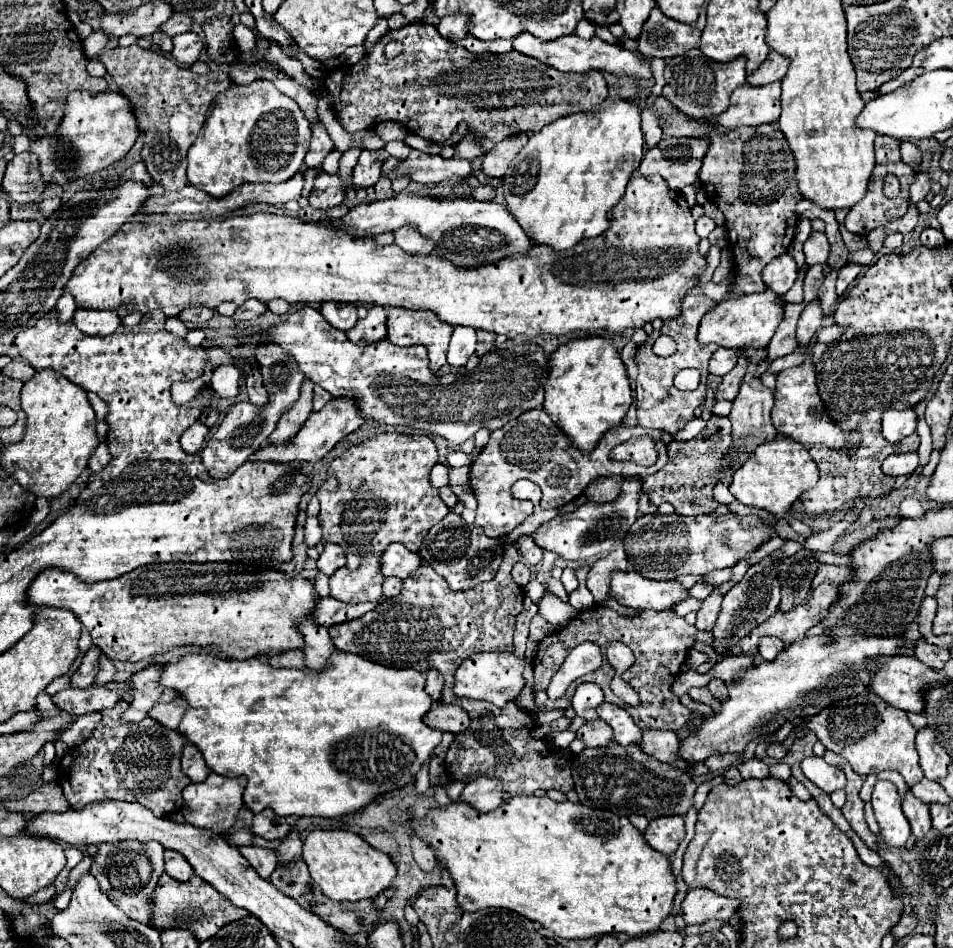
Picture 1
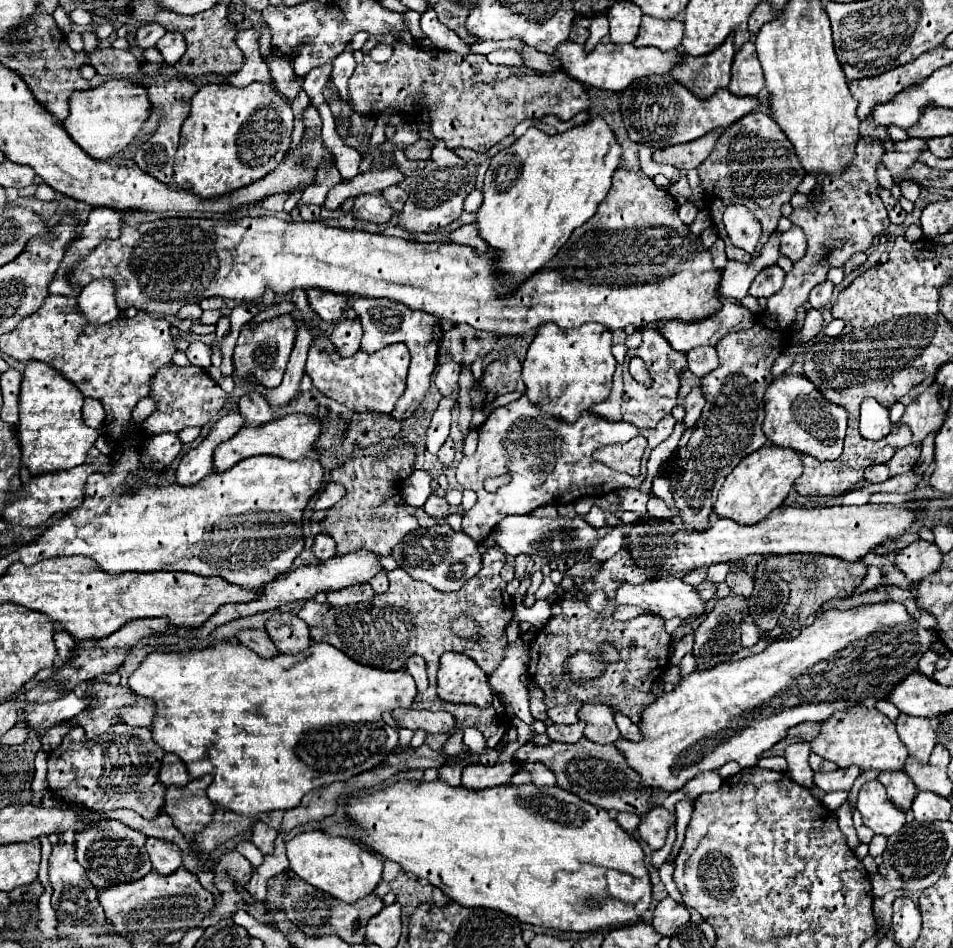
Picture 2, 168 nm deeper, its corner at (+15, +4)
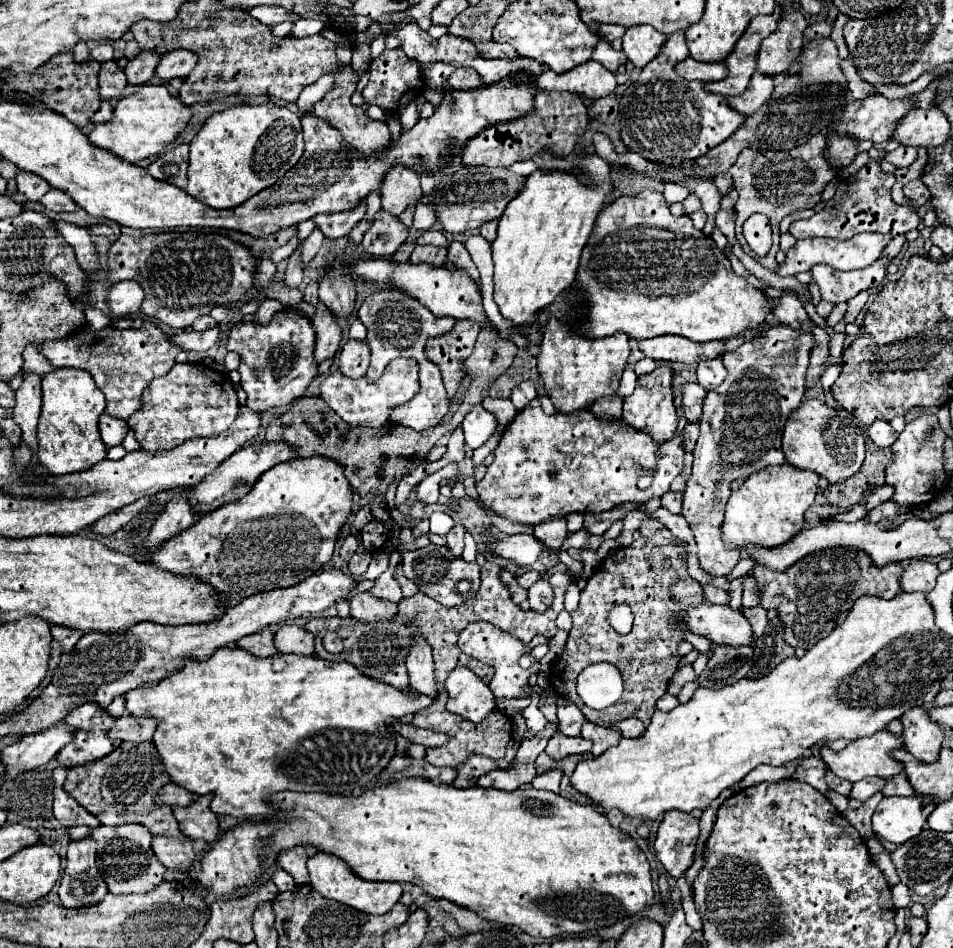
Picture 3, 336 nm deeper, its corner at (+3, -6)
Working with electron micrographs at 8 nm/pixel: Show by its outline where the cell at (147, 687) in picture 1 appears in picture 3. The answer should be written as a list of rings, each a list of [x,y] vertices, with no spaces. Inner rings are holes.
[[[85,702],[69,716],[65,722],[75,728],[73,740],[55,756],[57,762],[65,768],[99,760],[113,752],[121,742],[109,738],[109,730],[115,724],[113,718],[105,708],[95,702]]]

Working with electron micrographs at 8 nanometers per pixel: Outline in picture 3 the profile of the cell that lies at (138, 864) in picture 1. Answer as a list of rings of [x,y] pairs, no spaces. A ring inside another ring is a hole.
[[[125,824],[125,826],[99,826],[91,830],[91,838],[97,842],[97,866],[111,894],[125,892],[151,892],[165,878],[165,866],[159,864],[155,852],[151,850],[151,832],[141,824]]]

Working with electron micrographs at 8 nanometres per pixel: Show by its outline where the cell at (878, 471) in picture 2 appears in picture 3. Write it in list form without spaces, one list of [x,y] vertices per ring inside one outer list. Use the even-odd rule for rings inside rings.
[[[883,484],[883,486],[875,488],[875,490],[869,494],[867,502],[865,502],[867,510],[871,510],[871,508],[879,506],[879,504],[881,504],[881,502],[885,502],[885,500],[891,500],[891,498],[893,498],[893,492],[895,492],[895,488],[893,488],[893,486],[889,486],[889,484]]]

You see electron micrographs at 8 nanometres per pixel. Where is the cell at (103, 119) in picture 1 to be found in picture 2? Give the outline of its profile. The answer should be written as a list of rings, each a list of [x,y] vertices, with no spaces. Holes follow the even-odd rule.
[[[125,78],[107,80],[93,90],[75,92],[69,100],[69,108],[71,112],[63,126],[67,128],[69,136],[95,160],[107,160],[129,146],[151,114],[151,102],[145,94],[145,86]]]

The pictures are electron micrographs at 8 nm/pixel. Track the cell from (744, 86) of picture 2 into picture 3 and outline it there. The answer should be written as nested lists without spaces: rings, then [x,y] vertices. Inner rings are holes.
[[[755,72],[751,76],[749,88],[737,98],[729,98],[729,106],[737,108],[737,112],[749,116],[749,114],[757,112],[771,98],[773,88],[775,88],[775,76]]]

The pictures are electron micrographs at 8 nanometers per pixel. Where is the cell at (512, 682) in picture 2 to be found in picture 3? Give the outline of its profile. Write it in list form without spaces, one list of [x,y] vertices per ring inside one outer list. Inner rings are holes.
[[[473,622],[459,634],[457,646],[467,656],[473,656],[495,668],[495,680],[489,682],[489,688],[493,690],[495,698],[531,698],[531,686],[527,682],[531,672],[519,666],[519,658],[525,654],[525,646],[521,640],[511,636],[509,632],[495,628],[489,622]]]

